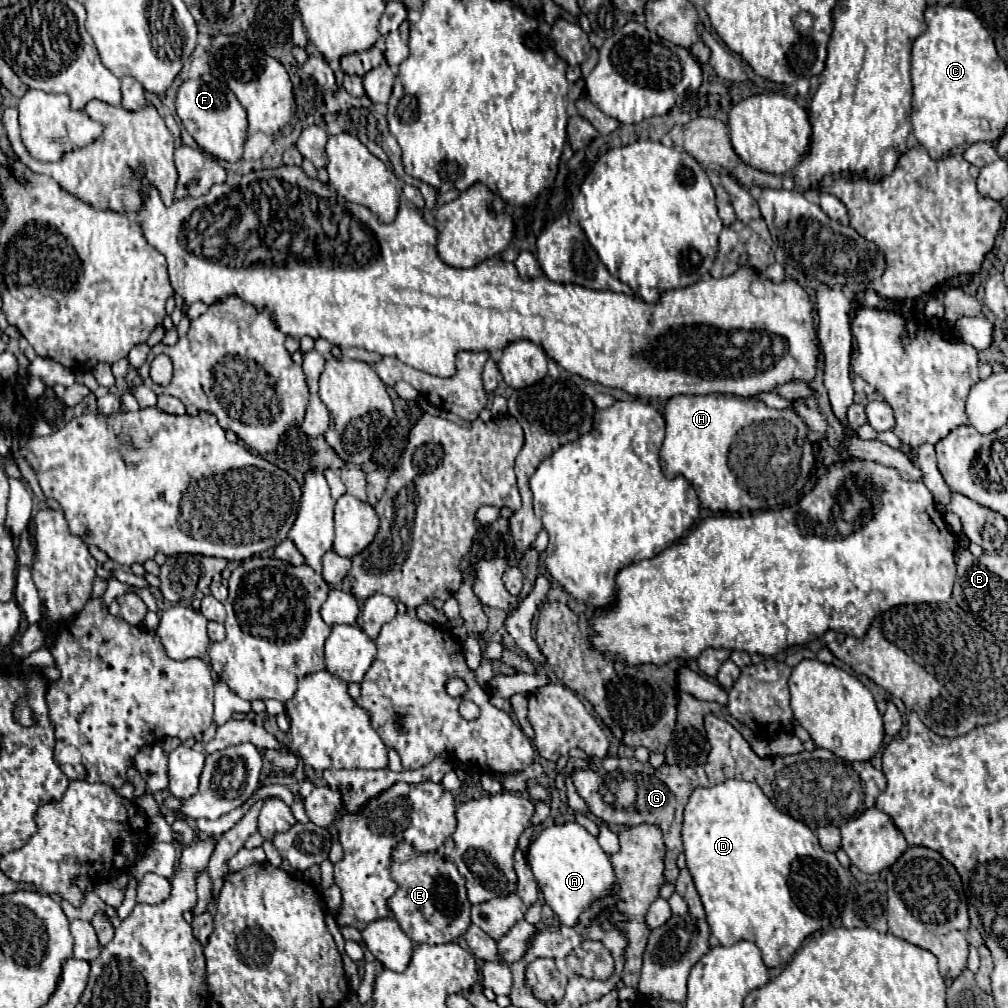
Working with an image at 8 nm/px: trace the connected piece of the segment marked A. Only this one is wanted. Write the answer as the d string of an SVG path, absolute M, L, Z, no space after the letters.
M576 822L542 830L528 848L528 864L544 892L546 904L564 926L576 926L580 914L596 900L606 898L616 886L616 874L608 854L600 848L598 840Z

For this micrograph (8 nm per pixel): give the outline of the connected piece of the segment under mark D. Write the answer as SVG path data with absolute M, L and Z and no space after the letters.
M726 780L718 786L712 786L712 788L696 788L686 804L686 810L684 810L684 828L682 828L682 842L684 842L684 856L686 856L686 868L688 872L692 874L692 880L696 884L696 890L702 898L702 904L704 904L704 910L706 910L706 918L708 918L708 924L710 924L710 932L712 936L716 936L720 940L722 946L732 946L734 942L738 940L750 940L754 942L760 952L762 952L762 958L764 958L764 964L768 968L776 968L776 966L784 966L790 962L792 954L798 950L798 946L802 946L804 938L818 932L818 930L826 930L830 928L830 914L834 912L840 912L840 906L844 902L844 896L848 892L848 886L850 886L850 872L846 868L840 866L840 862L836 860L834 854L830 852L824 852L816 840L816 846L814 846L814 832L800 820L794 820L792 816L788 814L782 814L780 810L774 808L774 804L764 796L764 792L752 784L752 782L740 782L740 780Z

